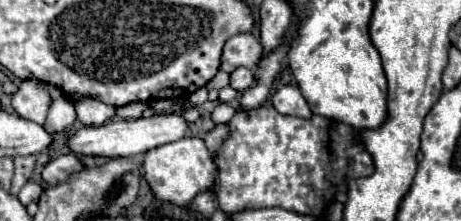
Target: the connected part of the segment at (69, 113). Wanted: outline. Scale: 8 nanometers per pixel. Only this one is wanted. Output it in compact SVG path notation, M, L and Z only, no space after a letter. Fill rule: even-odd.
M59 97L53 101L43 127L53 133L63 133L65 129L69 129L73 125L75 119L77 119L77 115L75 115L73 103L69 103L69 99L65 99L65 97Z

